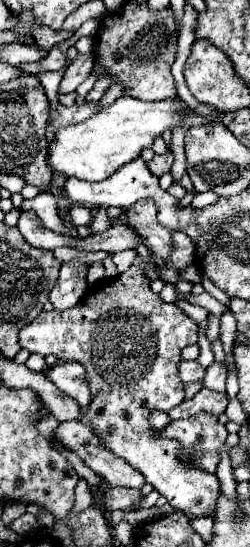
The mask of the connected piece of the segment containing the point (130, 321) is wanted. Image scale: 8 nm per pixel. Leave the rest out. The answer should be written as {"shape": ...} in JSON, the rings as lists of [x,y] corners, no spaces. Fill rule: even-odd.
{"shape":[[[138,256],[136,262],[124,274],[112,280],[106,278],[102,280],[102,284],[94,284],[86,292],[86,300],[80,300],[74,308],[64,312],[56,310],[40,312],[36,320],[26,324],[18,332],[18,342],[30,354],[46,352],[42,356],[54,354],[60,360],[80,362],[88,372],[90,390],[96,392],[96,398],[88,406],[86,416],[104,434],[106,448],[116,456],[124,458],[136,470],[140,470],[146,482],[152,484],[154,490],[160,492],[160,496],[168,498],[174,510],[186,516],[214,516],[216,502],[220,498],[218,478],[204,470],[188,468],[184,462],[180,462],[180,458],[176,456],[180,444],[176,440],[154,440],[150,434],[152,426],[148,424],[148,414],[152,410],[172,410],[184,400],[184,390],[178,378],[176,364],[180,362],[180,350],[198,340],[196,336],[198,326],[176,304],[160,300],[160,296],[150,290],[150,280],[144,274],[146,268],[152,268],[152,262],[146,262]]]}

